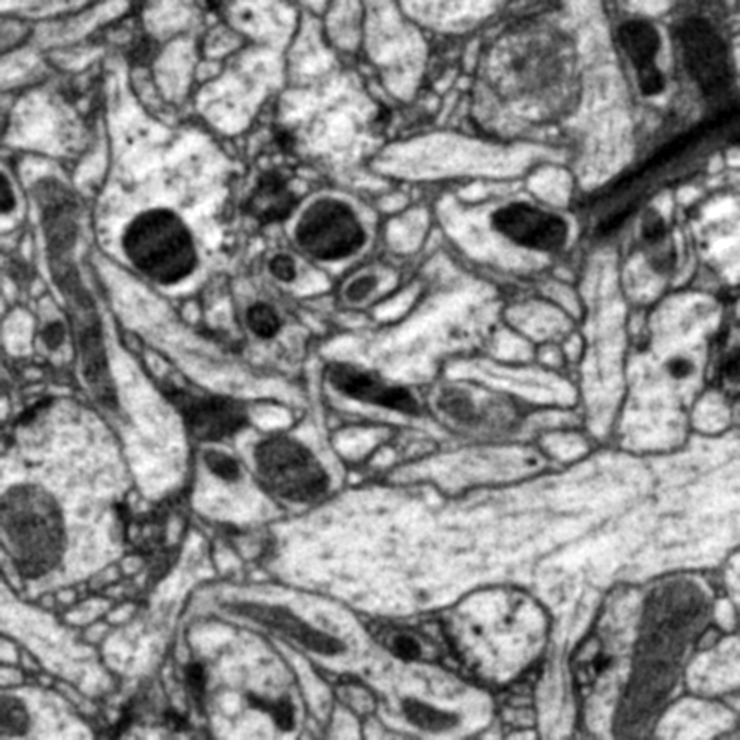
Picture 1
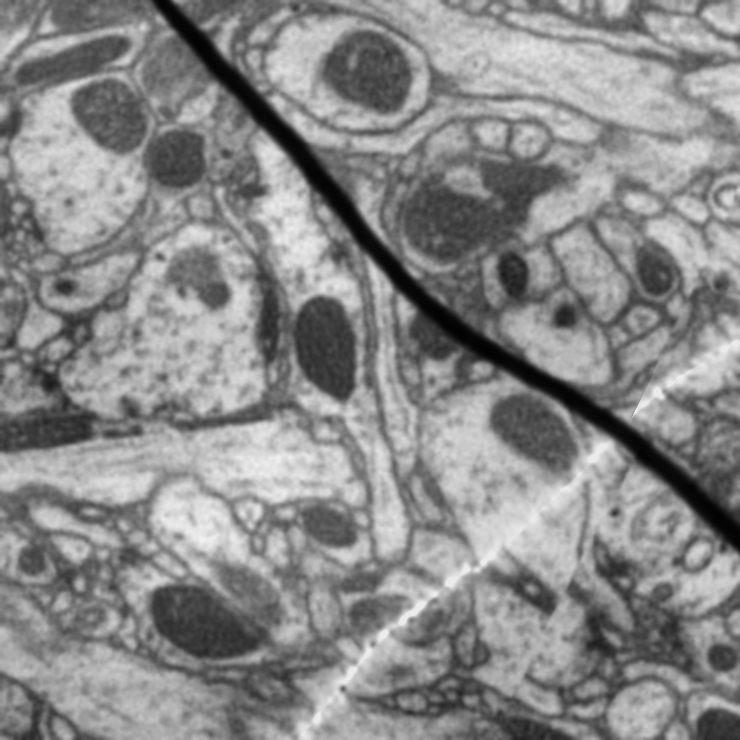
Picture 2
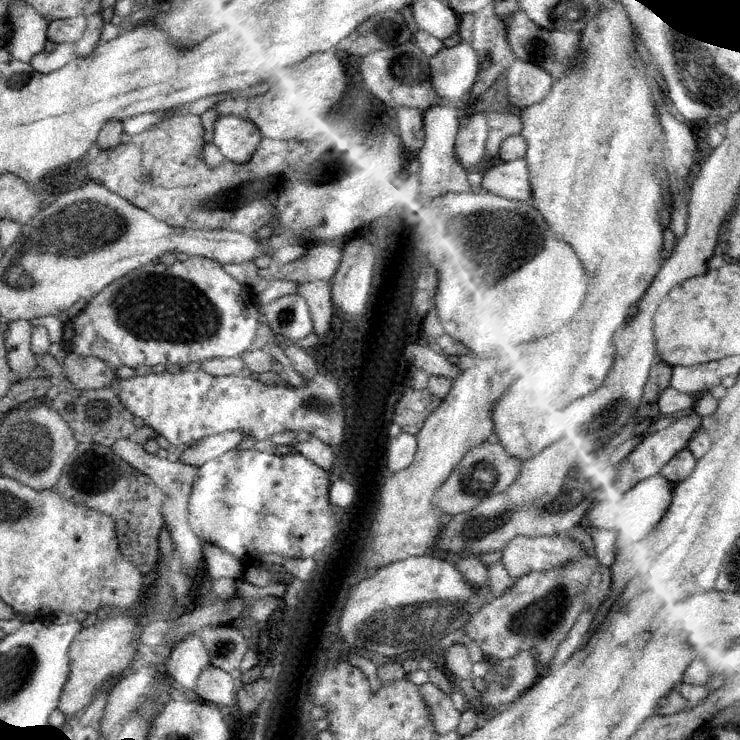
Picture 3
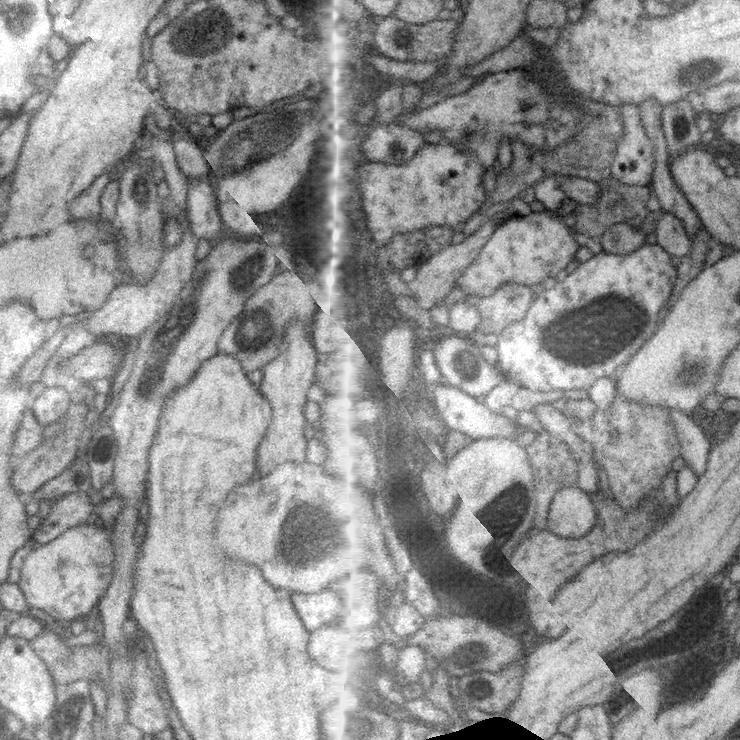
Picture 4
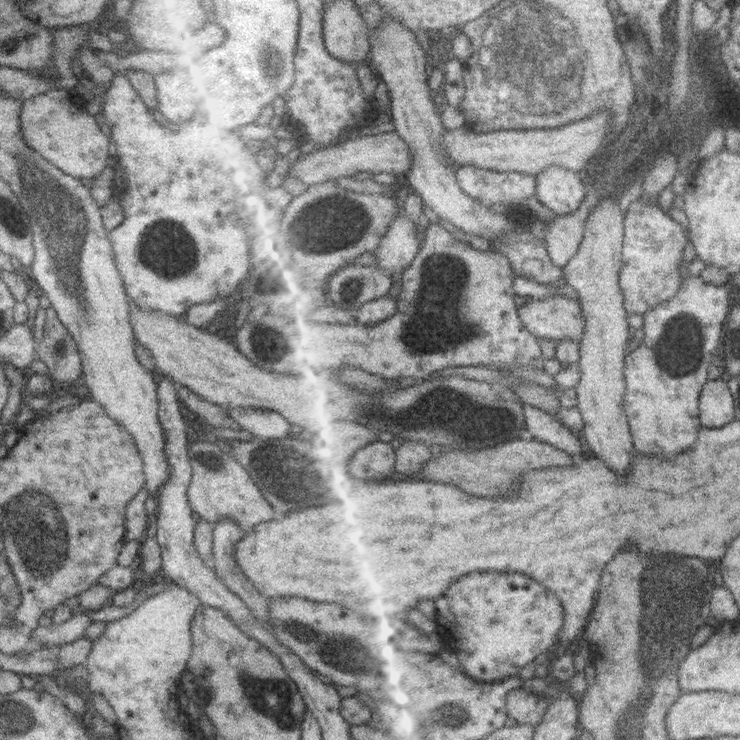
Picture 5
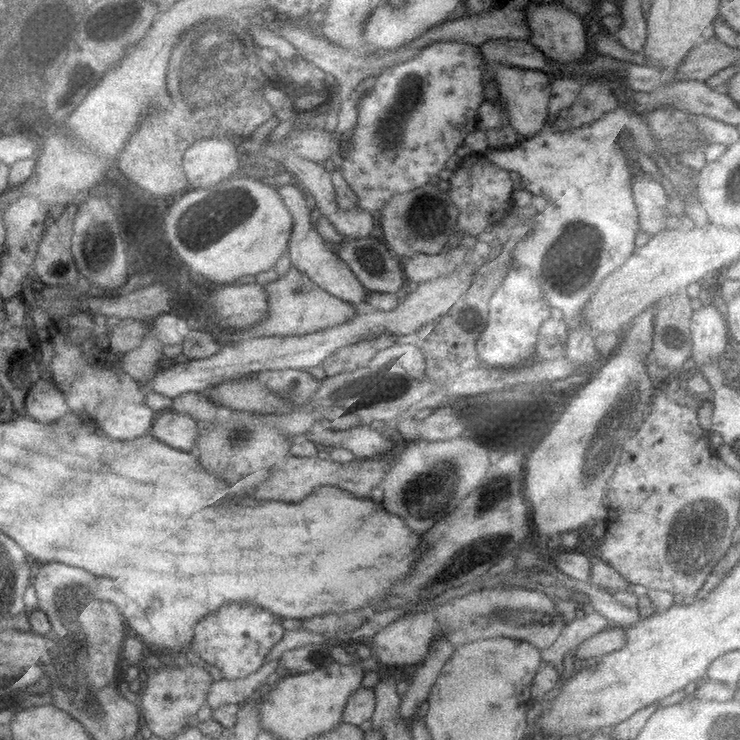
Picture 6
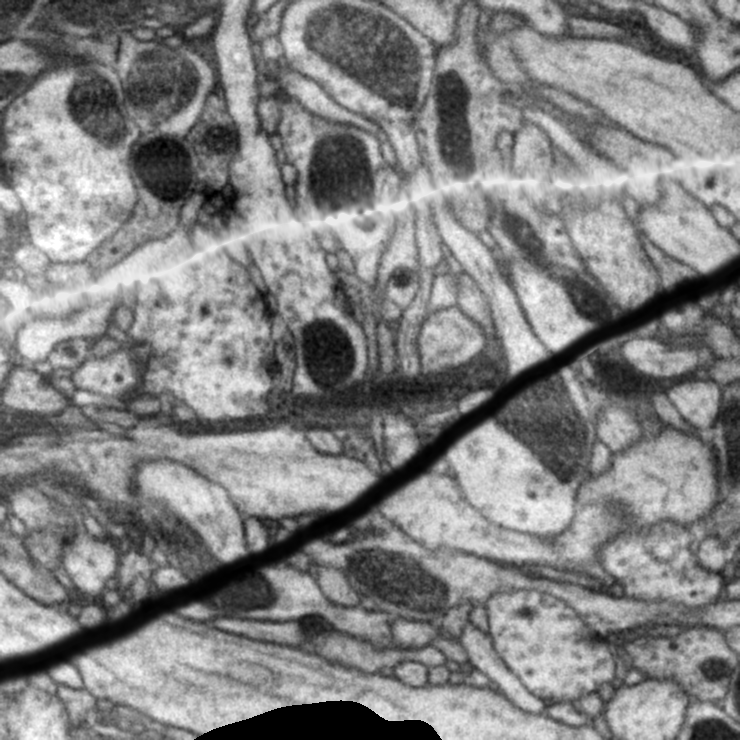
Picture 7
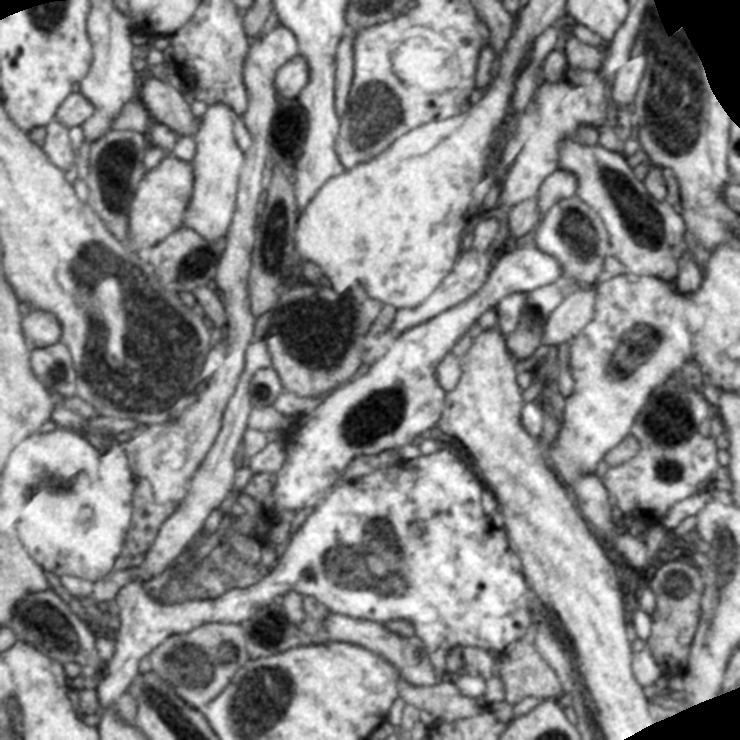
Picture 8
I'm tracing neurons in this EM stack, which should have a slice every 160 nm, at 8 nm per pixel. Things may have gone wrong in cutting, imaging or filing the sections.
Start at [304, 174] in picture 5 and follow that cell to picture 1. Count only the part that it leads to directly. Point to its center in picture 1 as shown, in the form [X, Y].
[439, 155]

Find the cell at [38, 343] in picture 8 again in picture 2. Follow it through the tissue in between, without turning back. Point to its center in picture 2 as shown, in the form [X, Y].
[527, 140]

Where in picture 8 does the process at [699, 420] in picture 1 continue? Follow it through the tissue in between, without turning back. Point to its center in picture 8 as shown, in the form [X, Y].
[292, 76]

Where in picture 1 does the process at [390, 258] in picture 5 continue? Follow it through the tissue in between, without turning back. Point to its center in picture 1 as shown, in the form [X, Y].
[404, 234]

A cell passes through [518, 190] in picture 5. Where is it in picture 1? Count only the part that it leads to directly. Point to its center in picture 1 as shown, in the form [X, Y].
[476, 191]

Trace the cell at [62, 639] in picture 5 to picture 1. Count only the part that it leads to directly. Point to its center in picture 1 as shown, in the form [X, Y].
[92, 608]

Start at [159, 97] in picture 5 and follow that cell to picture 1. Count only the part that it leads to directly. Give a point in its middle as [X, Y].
[172, 72]

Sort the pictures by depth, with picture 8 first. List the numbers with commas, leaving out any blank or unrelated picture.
8, 2, 7, 3, 4, 6, 1, 5

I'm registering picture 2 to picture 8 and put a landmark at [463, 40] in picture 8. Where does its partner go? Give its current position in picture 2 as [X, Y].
[659, 571]

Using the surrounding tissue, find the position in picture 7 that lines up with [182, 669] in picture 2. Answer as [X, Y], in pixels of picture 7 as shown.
[194, 620]

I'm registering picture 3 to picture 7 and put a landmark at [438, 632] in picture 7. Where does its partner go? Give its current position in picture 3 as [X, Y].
[655, 415]

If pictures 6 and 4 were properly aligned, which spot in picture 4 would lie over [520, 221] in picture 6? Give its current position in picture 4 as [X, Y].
[499, 206]

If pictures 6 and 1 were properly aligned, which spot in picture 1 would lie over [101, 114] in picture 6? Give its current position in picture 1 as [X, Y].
[648, 124]

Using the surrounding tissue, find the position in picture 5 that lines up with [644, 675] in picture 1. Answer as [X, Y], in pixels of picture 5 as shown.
[641, 666]

